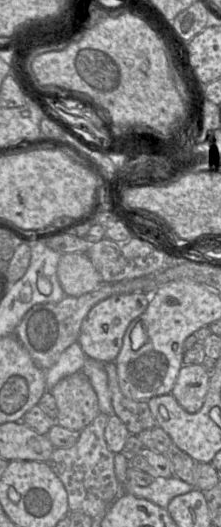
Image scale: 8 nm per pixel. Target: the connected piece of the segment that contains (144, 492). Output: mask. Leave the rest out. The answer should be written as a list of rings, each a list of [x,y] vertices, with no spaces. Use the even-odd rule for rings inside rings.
[[[158,477],[148,486],[139,486],[127,478],[123,491],[138,498],[146,499],[157,506],[167,509],[169,502],[176,496],[188,493],[194,486],[176,477]]]

